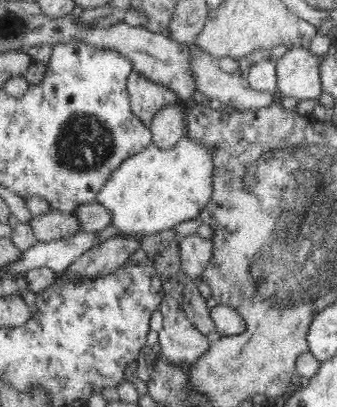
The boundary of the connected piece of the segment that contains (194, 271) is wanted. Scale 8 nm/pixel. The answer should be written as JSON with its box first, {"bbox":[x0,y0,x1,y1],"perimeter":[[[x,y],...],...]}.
{"bbox":[177,233,211,279],"perimeter":[[[197,233],[190,234],[181,237],[181,241],[177,246],[179,246],[181,270],[188,276],[197,279],[204,272],[211,259],[211,240],[203,238]]]}

